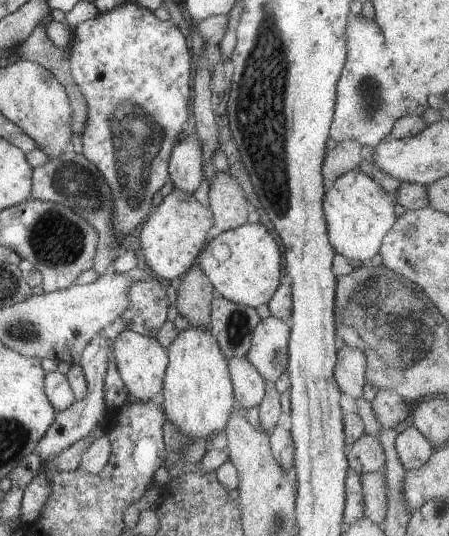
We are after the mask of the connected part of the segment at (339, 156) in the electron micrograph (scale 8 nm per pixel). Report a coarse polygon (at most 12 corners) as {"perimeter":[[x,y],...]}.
{"perimeter":[[337,142],[321,168],[323,187],[358,170],[363,161],[359,142]]}

